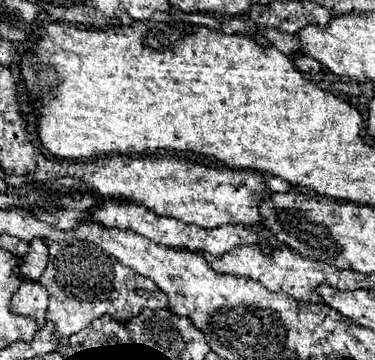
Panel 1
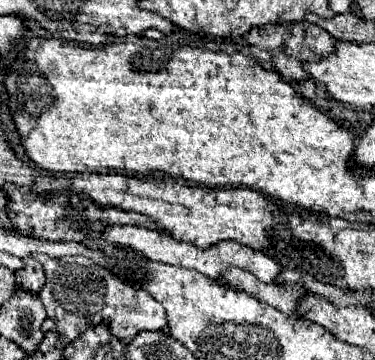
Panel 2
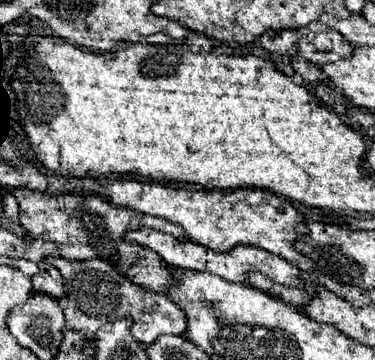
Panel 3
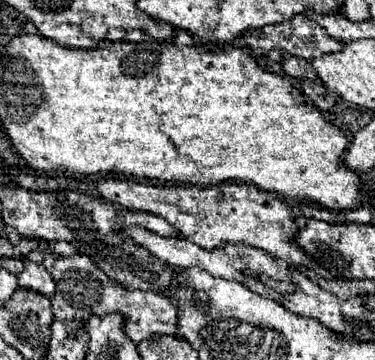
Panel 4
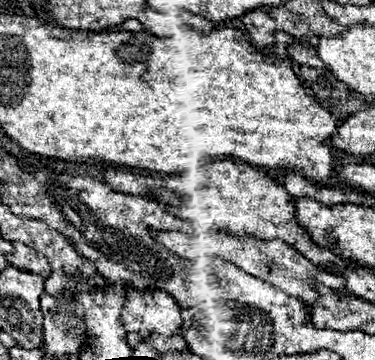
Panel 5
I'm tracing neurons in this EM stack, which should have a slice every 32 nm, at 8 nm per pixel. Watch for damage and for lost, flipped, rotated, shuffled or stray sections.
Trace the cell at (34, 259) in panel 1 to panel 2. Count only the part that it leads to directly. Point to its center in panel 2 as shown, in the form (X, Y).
(32, 278)

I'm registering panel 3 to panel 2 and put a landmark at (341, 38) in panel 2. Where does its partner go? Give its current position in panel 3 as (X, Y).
(353, 38)

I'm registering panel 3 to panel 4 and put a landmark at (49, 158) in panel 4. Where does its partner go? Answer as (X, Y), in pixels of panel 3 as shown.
(64, 161)

